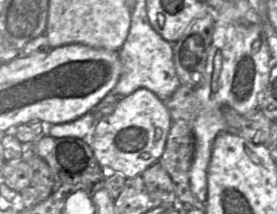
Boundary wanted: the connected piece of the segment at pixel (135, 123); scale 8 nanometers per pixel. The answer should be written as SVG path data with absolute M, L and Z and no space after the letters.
M139 88L123 97L112 113L95 126L92 151L100 165L109 172L134 178L155 163L164 153L172 119L165 103L153 92Z

